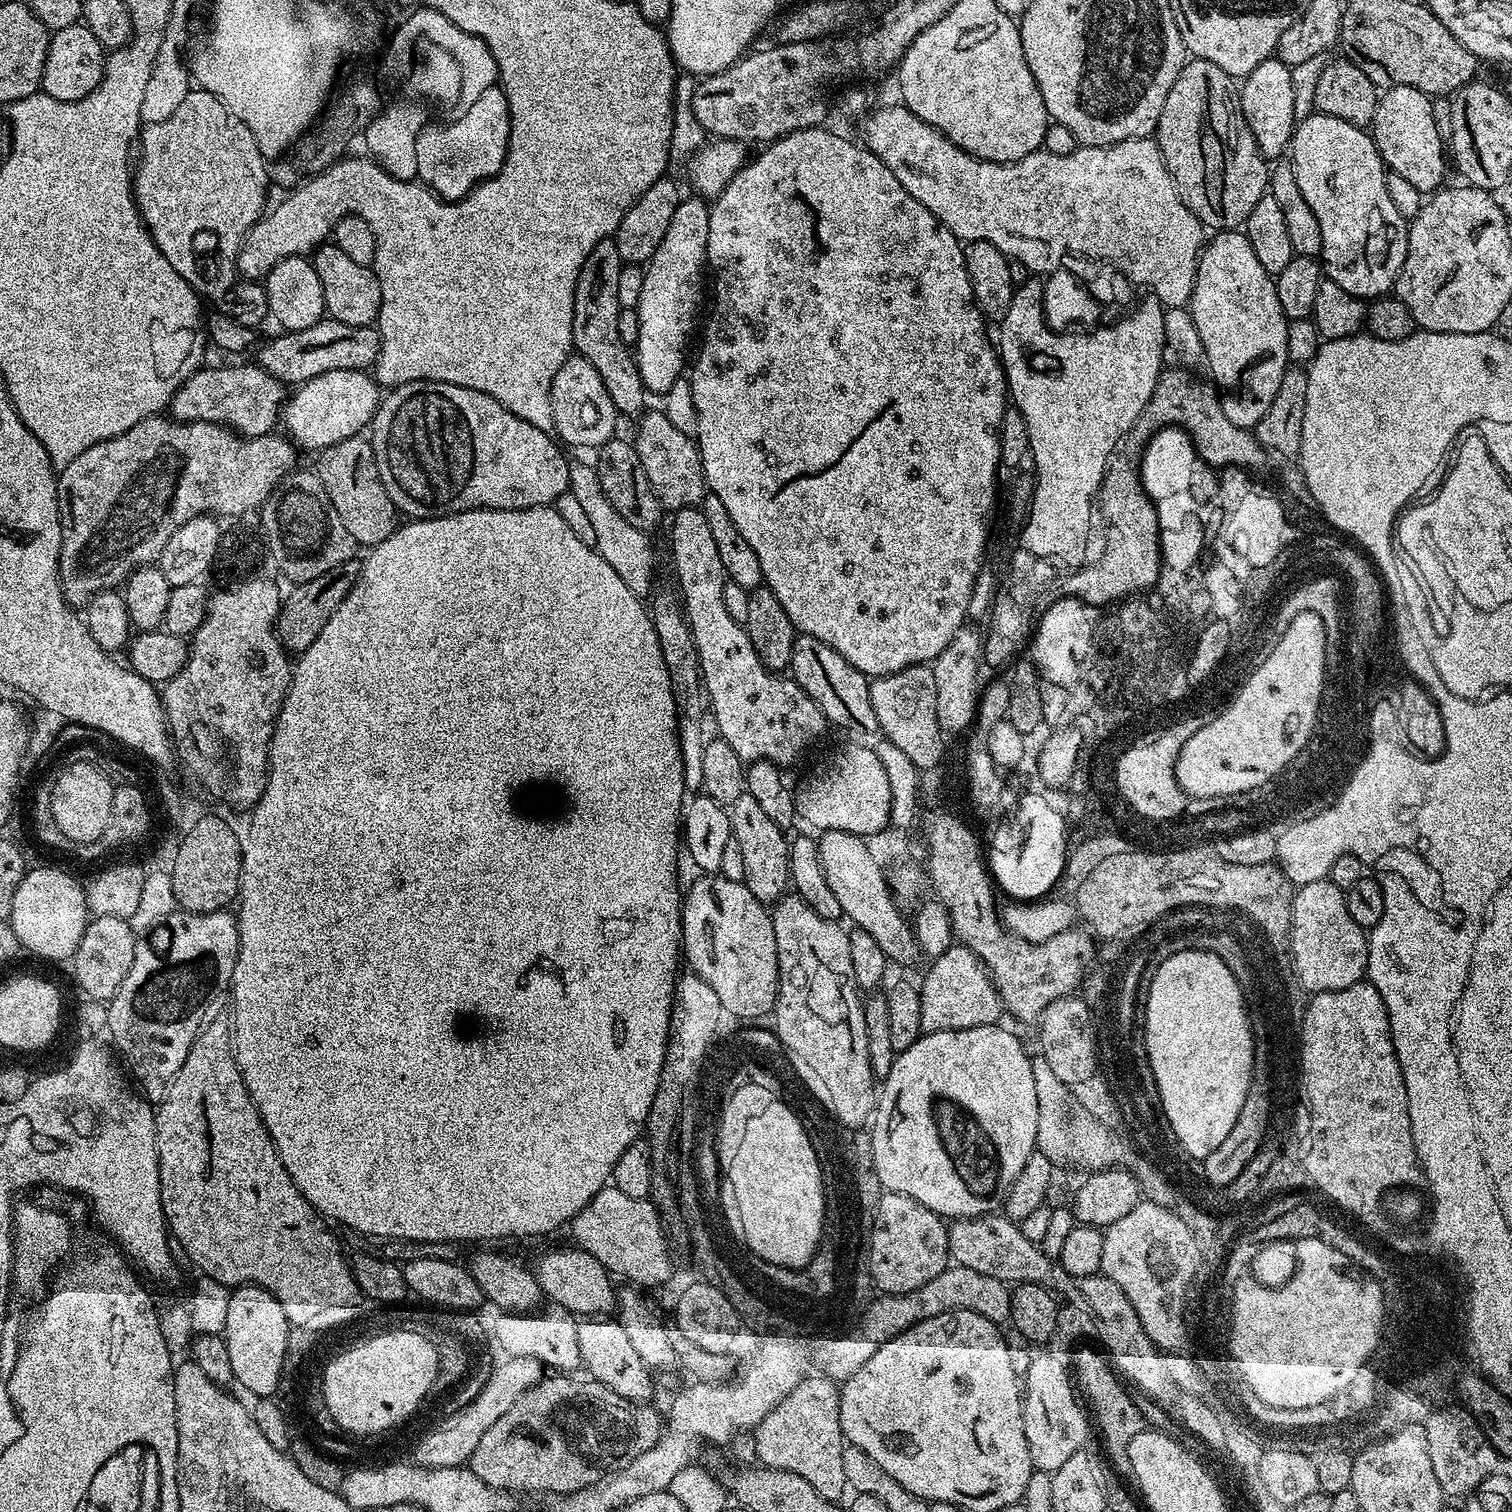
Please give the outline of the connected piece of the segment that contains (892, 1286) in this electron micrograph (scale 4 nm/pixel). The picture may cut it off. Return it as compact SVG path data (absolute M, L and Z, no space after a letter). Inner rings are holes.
M885 1191L877 1203L866 1256L869 1277L877 1289L881 1288L881 1293L906 1295L938 1277L949 1266L948 1224L934 1210L910 1198L910 1194Z

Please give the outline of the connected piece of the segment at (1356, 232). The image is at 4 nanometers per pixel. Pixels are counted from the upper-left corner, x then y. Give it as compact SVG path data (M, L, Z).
M1313 111L1311 116L1297 123L1290 145L1290 163L1296 171L1296 177L1300 183L1300 189L1304 195L1304 200L1314 210L1314 218L1318 218L1318 226L1322 230L1322 250L1319 259L1322 261L1322 272L1329 280L1333 280L1342 290L1361 298L1379 298L1393 291L1396 279L1400 277L1400 271L1404 265L1404 259L1408 253L1408 224L1394 206L1393 199L1387 189L1386 165L1384 159L1380 157L1380 151L1376 148L1376 141L1363 127L1352 125L1350 122L1343 121L1342 118L1330 117L1325 113Z

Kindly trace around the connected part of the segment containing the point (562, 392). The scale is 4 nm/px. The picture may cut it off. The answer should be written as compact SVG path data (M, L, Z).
M579 354L569 356L562 370L554 374L554 382L550 386L550 406L554 414L555 435L565 445L596 450L617 435L618 413L614 402L610 402L610 394L606 394L606 386L602 386L598 370L594 370L594 366L590 366L590 362Z

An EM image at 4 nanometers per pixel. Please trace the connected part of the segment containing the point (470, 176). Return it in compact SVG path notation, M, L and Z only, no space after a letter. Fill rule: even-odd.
M499 85L488 87L471 100L464 112L452 122L446 124L425 125L416 142L416 156L418 178L425 187L446 202L455 202L463 199L477 184L492 179L500 172L504 164L509 144L509 104L504 89Z

